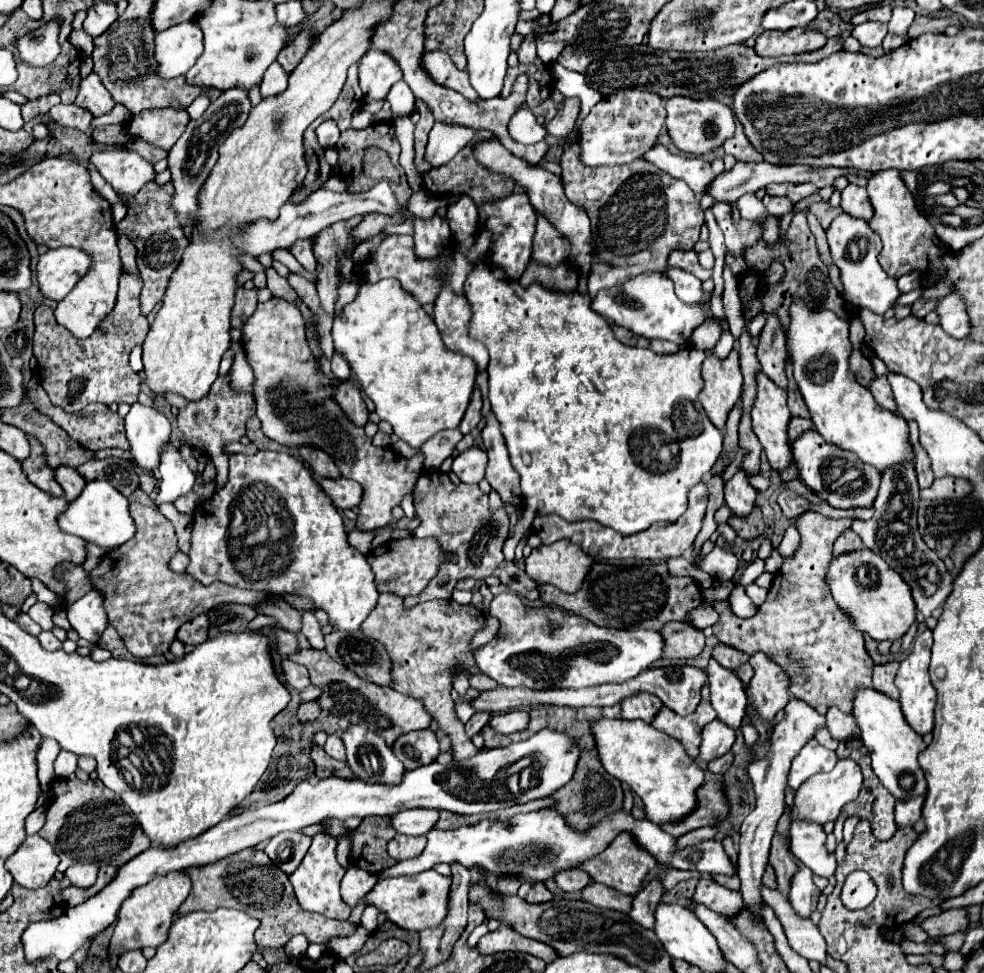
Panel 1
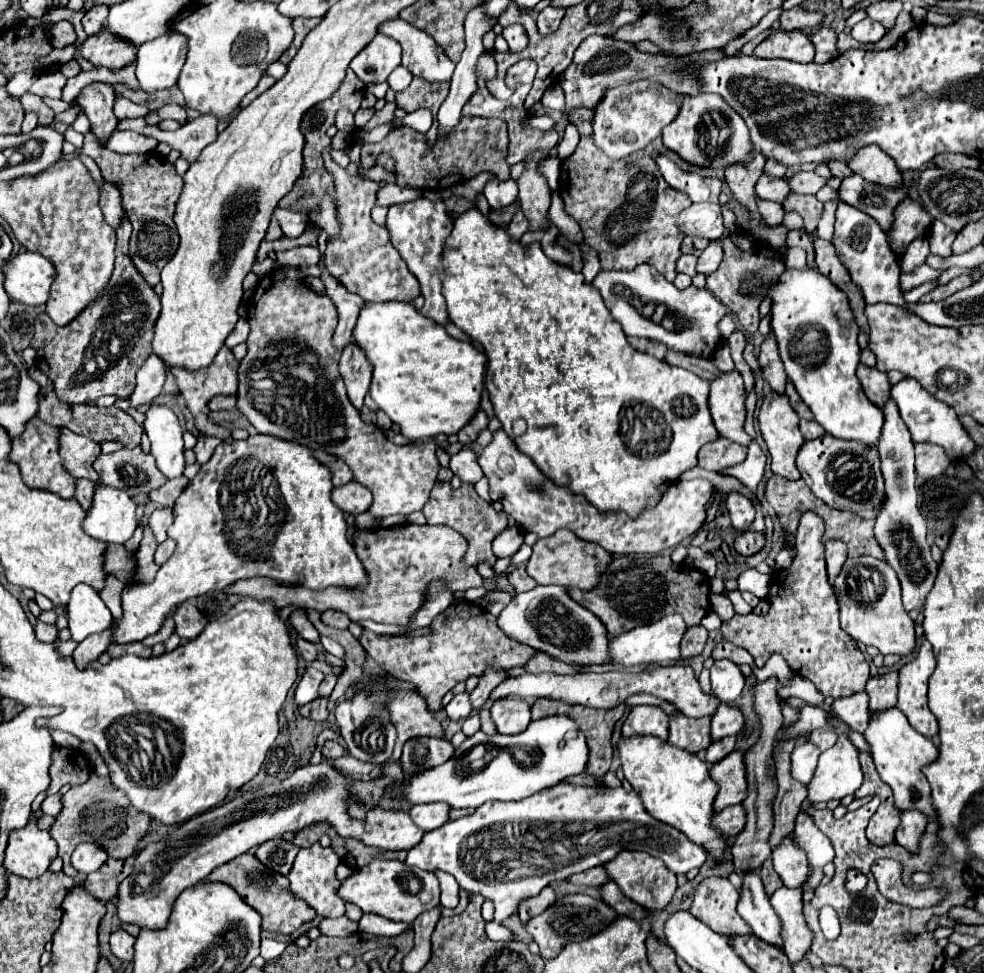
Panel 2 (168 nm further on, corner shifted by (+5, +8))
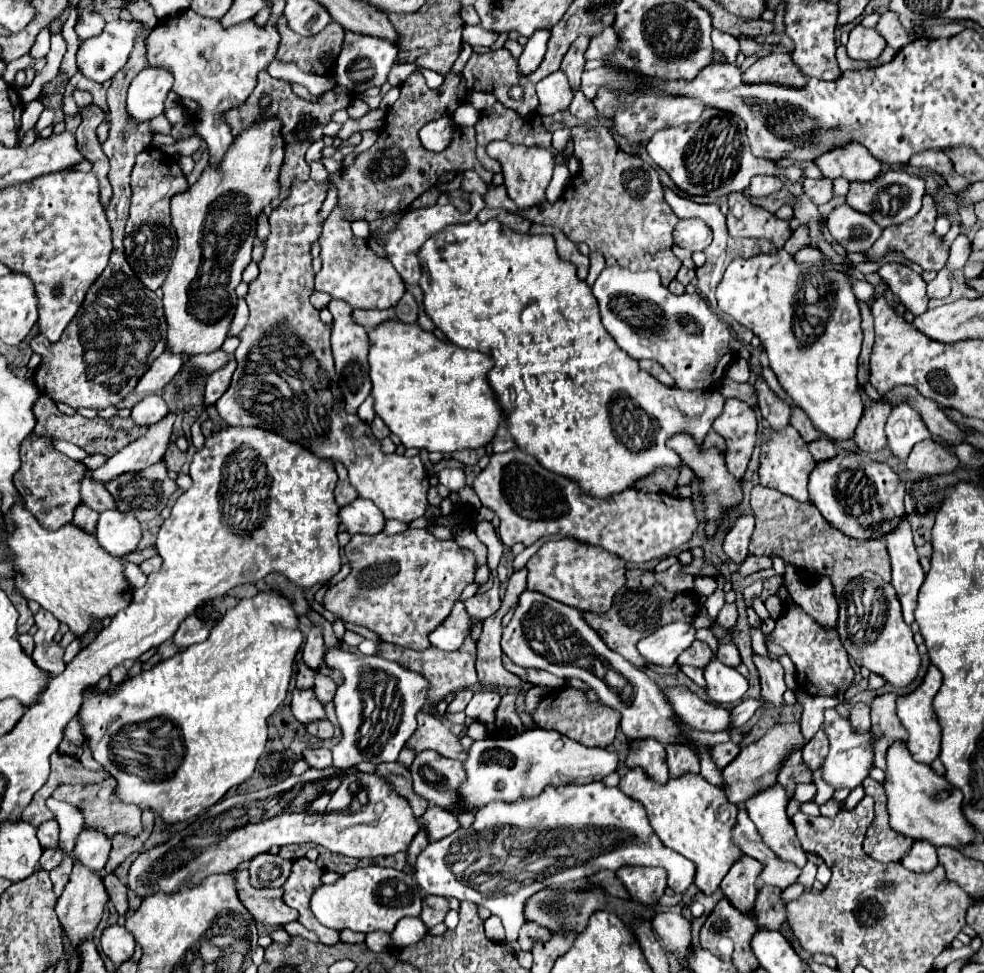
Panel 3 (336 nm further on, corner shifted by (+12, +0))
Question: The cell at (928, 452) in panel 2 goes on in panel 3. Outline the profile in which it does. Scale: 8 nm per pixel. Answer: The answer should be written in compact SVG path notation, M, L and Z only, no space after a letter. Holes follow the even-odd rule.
M924 440L912 448L906 466L908 470L920 474L950 474L956 470L958 458L956 454L944 450L944 446L938 446L932 440Z

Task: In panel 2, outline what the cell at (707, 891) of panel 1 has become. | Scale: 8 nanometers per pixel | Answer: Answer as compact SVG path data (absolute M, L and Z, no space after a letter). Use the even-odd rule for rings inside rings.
M711 876L697 886L689 912L719 934L749 934L751 928L735 910L737 898L739 892L727 878Z

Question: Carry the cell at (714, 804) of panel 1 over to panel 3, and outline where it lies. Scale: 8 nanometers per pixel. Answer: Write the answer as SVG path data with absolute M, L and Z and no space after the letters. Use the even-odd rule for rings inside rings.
M800 722L776 724L758 742L752 742L748 746L744 746L742 752L722 770L722 774L726 778L726 784L728 784L726 798L732 804L742 806L748 800L748 796L754 794L754 790L764 790L764 788L772 786L772 782L776 782L776 776L778 776L780 768L790 758L790 754L796 752L796 750L802 750L806 744L808 744L808 740L800 732Z

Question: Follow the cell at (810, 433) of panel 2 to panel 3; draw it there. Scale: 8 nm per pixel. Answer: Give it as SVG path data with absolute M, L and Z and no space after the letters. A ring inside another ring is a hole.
M820 438L816 442L810 442L808 448L810 448L810 454L814 456L816 462L830 460L830 458L834 458L838 454L838 446L830 438Z

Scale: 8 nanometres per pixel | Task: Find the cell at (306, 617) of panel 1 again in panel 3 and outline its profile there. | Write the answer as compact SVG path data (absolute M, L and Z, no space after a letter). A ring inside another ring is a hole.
M330 648L324 662L328 668L340 670L346 680L334 698L336 716L342 728L342 740L332 748L334 766L346 770L360 762L396 762L406 740L416 730L418 712L428 706L428 680L422 674L400 666L398 662L360 652Z

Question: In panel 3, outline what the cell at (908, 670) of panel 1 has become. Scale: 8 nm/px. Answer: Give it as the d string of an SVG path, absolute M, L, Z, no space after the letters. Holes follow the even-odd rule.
M930 666L928 672L926 672L926 678L918 686L918 690L898 698L898 718L902 720L902 724L906 726L906 730L910 734L908 750L910 750L910 754L912 754L912 758L916 762L924 762L928 766L940 754L940 724L938 724L938 718L936 718L934 708L932 708L932 700L938 694L940 686L942 686L942 674L940 674L940 670L936 666Z

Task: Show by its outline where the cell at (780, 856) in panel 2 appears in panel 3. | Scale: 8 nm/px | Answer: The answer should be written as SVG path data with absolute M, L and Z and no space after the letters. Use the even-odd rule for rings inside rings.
M776 782L774 786L770 786L766 790L760 790L752 798L748 798L748 802L744 802L744 808L746 808L750 820L756 824L762 840L776 852L776 856L780 860L794 862L798 868L804 868L804 864L806 864L806 852L802 850L802 846L800 846L798 838L796 838L794 826L792 826L792 822L786 816L786 804L788 804L788 800L790 798L788 798L786 790Z

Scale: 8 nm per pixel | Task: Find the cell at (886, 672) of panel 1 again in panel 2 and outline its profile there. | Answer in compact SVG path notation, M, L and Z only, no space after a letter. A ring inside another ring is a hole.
M889 670L879 676L871 676L867 682L869 710L885 710L897 704L897 672Z

